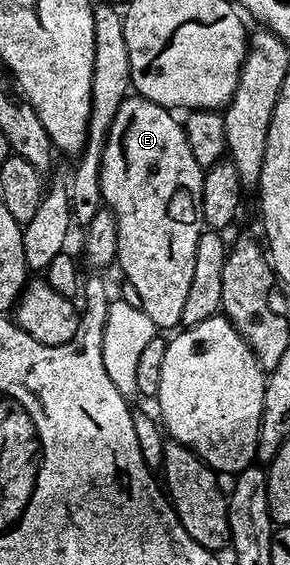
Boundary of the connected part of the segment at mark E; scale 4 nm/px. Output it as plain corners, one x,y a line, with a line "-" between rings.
127,96
120,104
116,116
112,120
112,128
106,137
106,143
102,149
102,167
100,168
100,188
102,189
102,201
109,209
113,210
116,218
116,232
118,233
118,256
116,266
122,269
125,281
140,296
141,310
146,313
148,320
159,330
173,331
182,326
184,316
184,303
188,297
188,288
192,284
192,271
196,265
196,244
200,244
200,236
204,232
202,220
202,176
204,168
196,164
196,156
192,156
192,148
188,148
188,136
186,127
181,121
173,118
171,111
165,106
156,104
152,100
141,96

